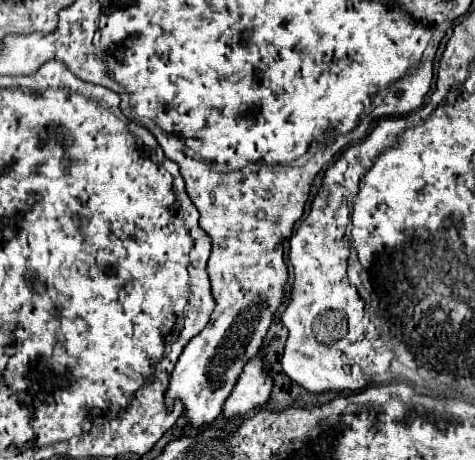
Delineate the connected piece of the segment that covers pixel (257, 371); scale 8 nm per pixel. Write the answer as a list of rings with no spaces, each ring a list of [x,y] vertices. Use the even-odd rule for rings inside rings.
[[[256,356],[240,374],[230,398],[226,400],[226,406],[222,410],[224,418],[232,416],[244,416],[250,410],[262,406],[270,398],[272,380],[266,378],[262,370],[262,360]]]

